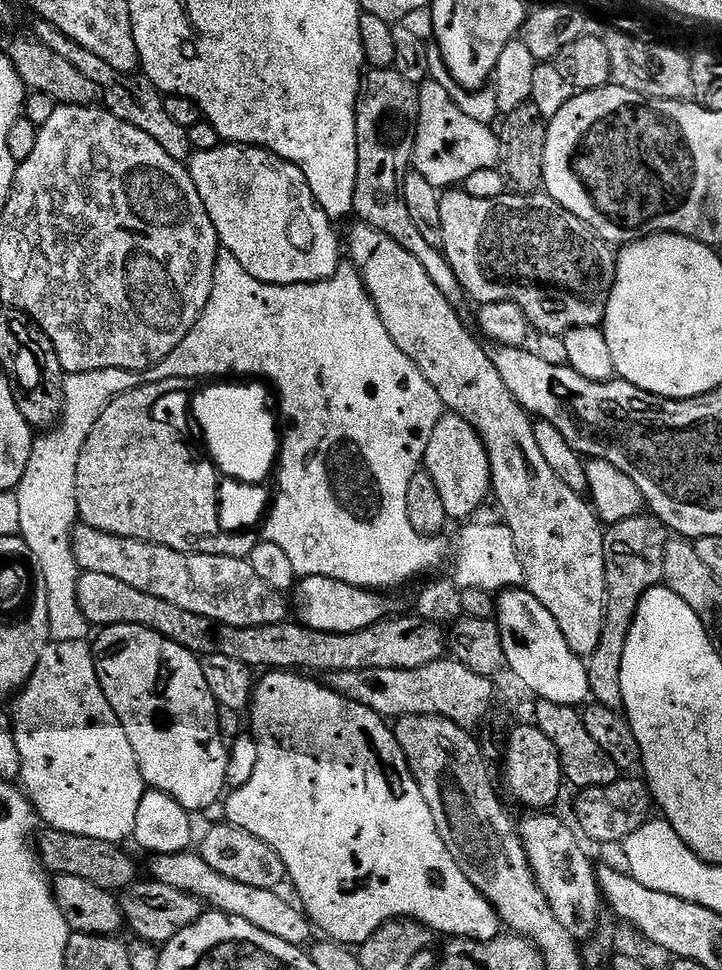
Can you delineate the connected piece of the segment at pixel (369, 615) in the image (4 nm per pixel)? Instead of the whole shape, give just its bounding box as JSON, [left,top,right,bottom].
[290,576,389,634]

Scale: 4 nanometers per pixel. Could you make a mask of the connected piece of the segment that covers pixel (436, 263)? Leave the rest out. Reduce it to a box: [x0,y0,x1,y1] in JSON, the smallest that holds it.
[352,67,466,306]

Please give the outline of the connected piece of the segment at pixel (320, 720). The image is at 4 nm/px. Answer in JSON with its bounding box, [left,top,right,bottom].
[223,670,501,946]

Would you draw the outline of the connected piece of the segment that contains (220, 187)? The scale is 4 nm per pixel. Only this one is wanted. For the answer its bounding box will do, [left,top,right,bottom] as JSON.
[187,142,342,284]

